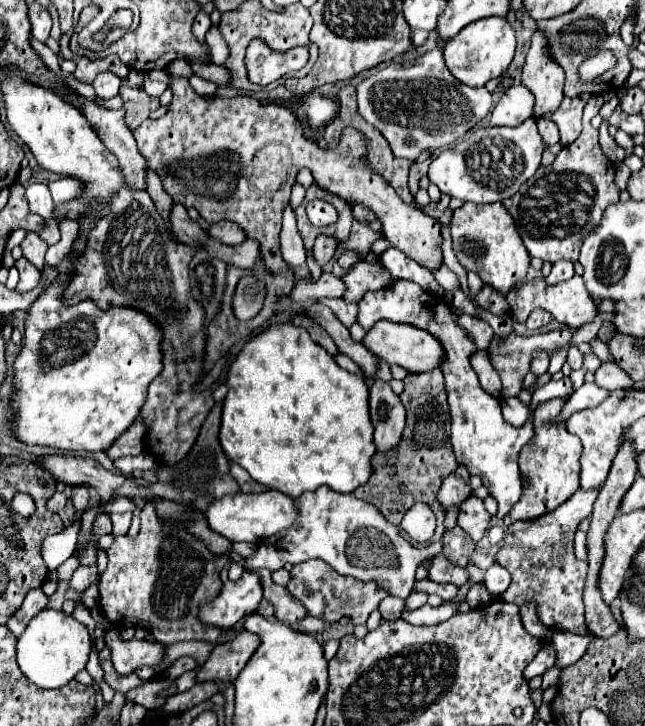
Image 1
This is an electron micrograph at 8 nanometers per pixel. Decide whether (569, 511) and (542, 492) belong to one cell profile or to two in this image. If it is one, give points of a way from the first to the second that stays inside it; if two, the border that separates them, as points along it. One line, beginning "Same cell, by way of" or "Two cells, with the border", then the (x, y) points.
Two cells, with the border (507, 527), (519, 521), (540, 518), (540, 516), (559, 508), (579, 488)

